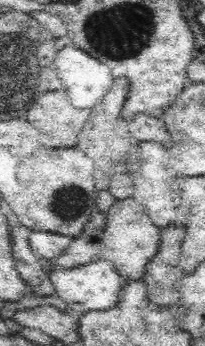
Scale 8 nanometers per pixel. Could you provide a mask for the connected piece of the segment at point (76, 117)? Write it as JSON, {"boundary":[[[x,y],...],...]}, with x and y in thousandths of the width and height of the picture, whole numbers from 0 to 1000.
{"boundary":[[[317,257],[210,269],[141,315],[141,350],[200,384],[239,390],[259,425],[366,425],[405,355],[444,321],[346,309]]]}

